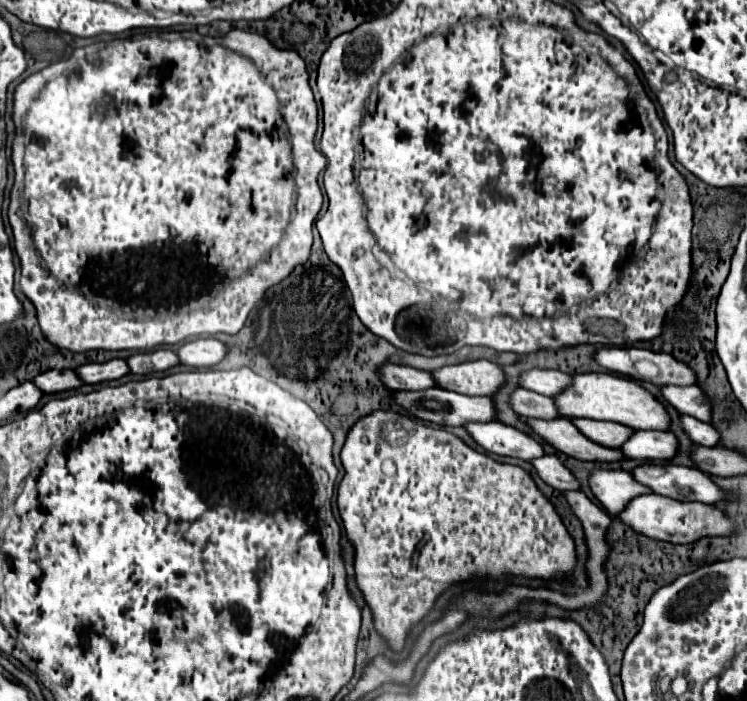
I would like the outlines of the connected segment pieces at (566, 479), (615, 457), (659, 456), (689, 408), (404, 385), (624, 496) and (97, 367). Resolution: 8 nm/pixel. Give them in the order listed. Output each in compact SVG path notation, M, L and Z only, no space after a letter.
M543 456L543 458L537 458L531 462L541 480L547 482L551 488L559 490L559 492L567 492L567 490L581 490L581 482L575 478L575 474L565 468L561 464L561 460L557 456Z
M523 418L533 432L537 432L543 440L547 440L551 446L555 446L559 452L573 456L577 460L587 462L619 462L625 460L621 456L621 450L613 448L601 448L601 444L593 444L587 436L581 436L577 428L573 428L571 420L531 420Z
M639 430L623 446L623 454L635 460L673 460L679 450L679 440L673 432Z
M661 386L663 396L681 414L693 416L701 422L709 422L709 398L697 386Z
M385 364L385 366L381 366L379 374L381 374L381 380L385 382L385 386L391 388L391 390L419 392L419 390L437 386L437 382L433 380L433 374L431 372L415 370L415 368L409 368L409 366Z
M621 470L591 472L591 490L597 496L597 500L605 506L605 510L613 516L617 516L619 508L629 504L633 496L651 494L651 488L637 484L637 480L629 476L629 472L621 472Z
M109 360L103 364L85 364L83 368L77 368L79 378L85 384L97 384L97 382L109 382L109 380L117 380L125 374L129 374L129 366L125 360Z

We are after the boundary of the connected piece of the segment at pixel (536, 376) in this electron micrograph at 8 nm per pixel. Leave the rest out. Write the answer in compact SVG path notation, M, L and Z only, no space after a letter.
M527 370L521 374L521 386L535 390L545 396L557 396L557 392L565 392L573 376L557 372L557 370Z

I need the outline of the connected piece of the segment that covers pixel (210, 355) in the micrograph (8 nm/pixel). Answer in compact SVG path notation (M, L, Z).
M199 338L193 342L187 342L179 348L177 356L181 364L191 368L211 368L219 364L227 356L227 344L223 344L217 338Z

